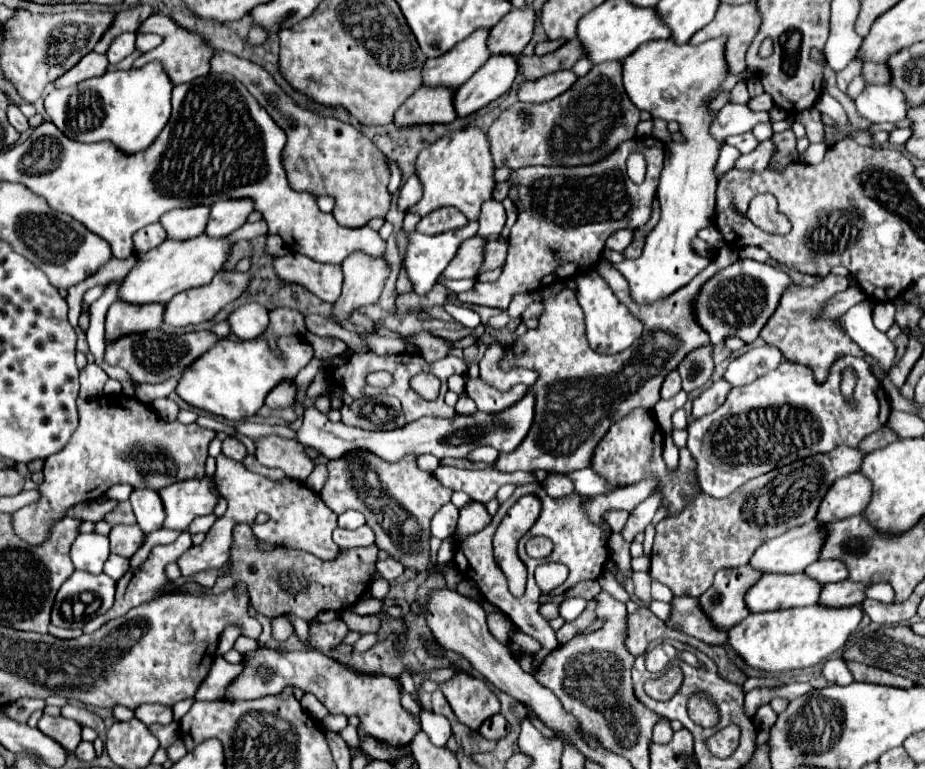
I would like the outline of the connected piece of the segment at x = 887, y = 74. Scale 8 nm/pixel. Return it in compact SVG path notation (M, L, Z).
M865 62L863 76L867 82L891 82L891 70L885 62Z

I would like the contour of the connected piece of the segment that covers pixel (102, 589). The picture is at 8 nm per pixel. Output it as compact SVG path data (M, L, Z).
M73 572L55 596L55 606L51 610L51 624L61 628L83 628L89 620L105 614L113 606L115 596L115 580L107 574L89 576L87 572Z

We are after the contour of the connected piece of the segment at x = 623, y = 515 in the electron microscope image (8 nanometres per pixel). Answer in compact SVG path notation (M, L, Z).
M617 510L617 512L607 512L605 514L605 522L613 528L613 532L621 532L625 522L627 522L627 518L629 518L629 512L625 512L625 510Z

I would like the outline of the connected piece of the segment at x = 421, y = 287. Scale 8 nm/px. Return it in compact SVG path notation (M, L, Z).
M407 214L405 216L405 224L403 228L407 230L409 234L409 246L407 246L407 256L405 256L405 268L407 268L407 274L409 274L409 280L413 282L415 286L415 292L417 294L427 294L435 280L443 274L443 270L447 268L447 264L455 258L457 254L457 248L471 236L477 234L477 222L469 222L467 226L463 228L457 228L457 230L451 230L451 232L443 232L443 234L437 234L437 236L425 236L425 234L419 234L415 230L417 222L419 222L419 214Z

